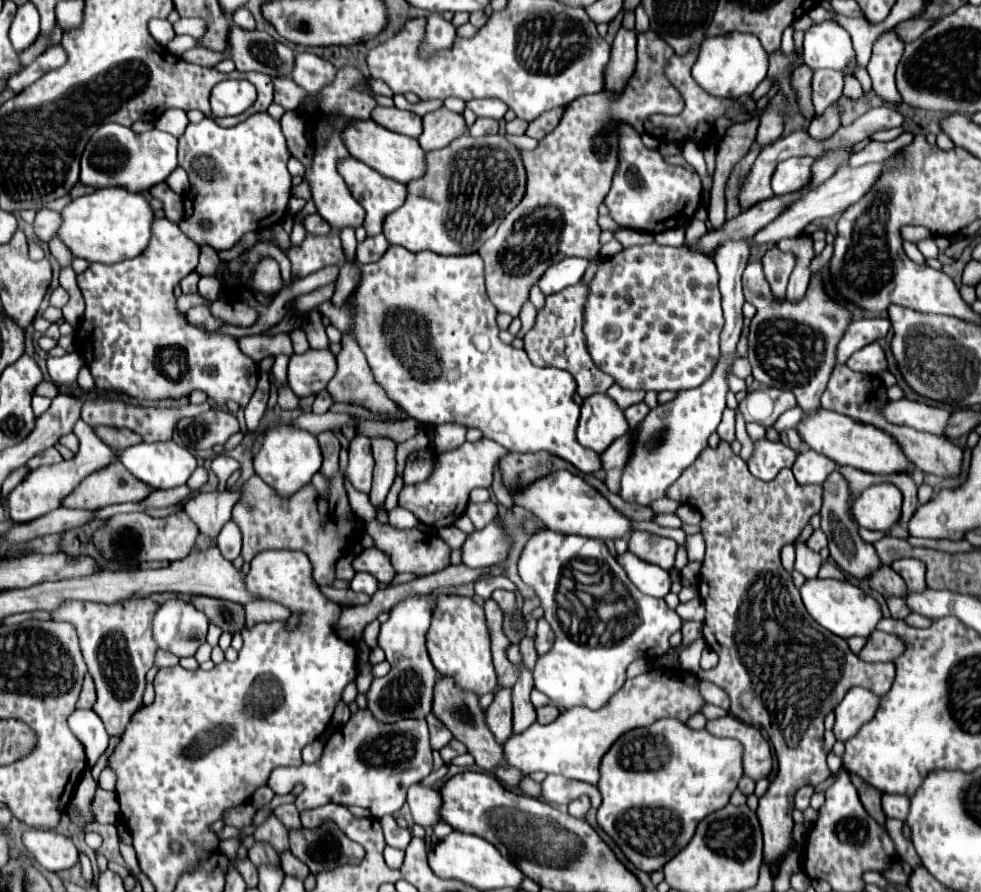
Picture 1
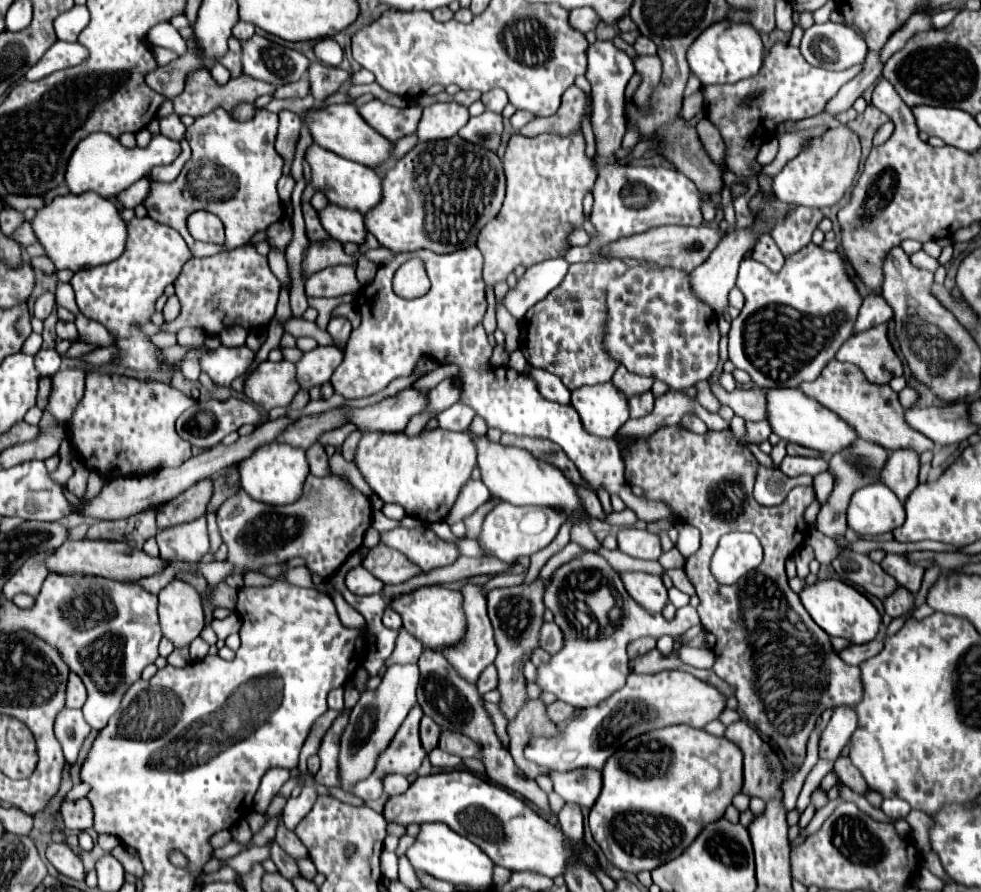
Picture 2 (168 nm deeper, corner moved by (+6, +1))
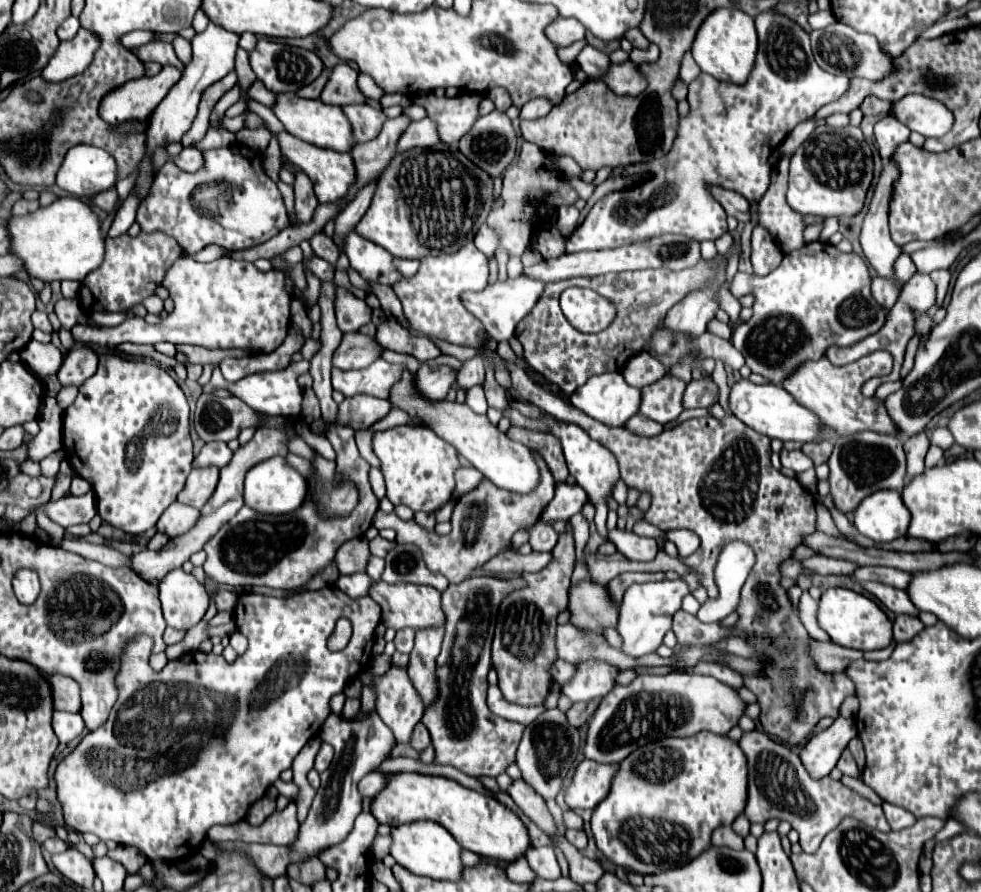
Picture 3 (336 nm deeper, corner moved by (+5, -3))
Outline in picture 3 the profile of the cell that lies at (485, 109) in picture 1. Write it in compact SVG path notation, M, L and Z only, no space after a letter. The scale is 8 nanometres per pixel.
M501 87L487 91L487 97L495 103L495 109L499 109L499 111L507 111L507 109L511 107L511 97L509 97L509 93L505 93L505 89L501 89Z

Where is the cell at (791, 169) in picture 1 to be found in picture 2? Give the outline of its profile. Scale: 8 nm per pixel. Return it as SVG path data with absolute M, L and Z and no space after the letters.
M834 127L820 135L820 141L816 145L808 145L798 157L788 161L784 169L774 177L774 195L780 201L792 201L794 205L806 205L806 207L832 207L836 205L844 193L854 183L854 177L858 173L860 163L860 139L850 127Z

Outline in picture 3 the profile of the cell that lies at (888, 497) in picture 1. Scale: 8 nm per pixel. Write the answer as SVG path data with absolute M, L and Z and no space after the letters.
M885 489L865 497L855 509L855 527L861 535L873 541L893 541L907 535L909 511L897 491Z

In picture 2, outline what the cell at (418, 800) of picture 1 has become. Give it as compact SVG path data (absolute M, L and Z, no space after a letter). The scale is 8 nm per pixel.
M388 775L388 777L384 777L384 793L386 795L400 795L400 793L404 793L406 789L410 787L410 783L408 783L408 779L404 777L404 775Z

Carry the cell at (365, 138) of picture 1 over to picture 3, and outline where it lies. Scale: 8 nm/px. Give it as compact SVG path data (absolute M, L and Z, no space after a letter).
M279 93L277 105L273 107L273 111L279 117L279 121L285 125L285 129L291 135L299 137L301 141L307 141L307 143L323 147L323 149L333 149L339 153L351 153L353 147L357 145L355 135L353 135L353 127L351 127L349 119L345 117L343 109L337 105L327 105L319 99L293 97L293 93Z

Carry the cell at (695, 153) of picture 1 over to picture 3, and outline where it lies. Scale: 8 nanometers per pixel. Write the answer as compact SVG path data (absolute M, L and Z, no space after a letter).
M687 53L685 57L683 57L683 65L681 65L681 79L683 79L683 83L691 83L691 81L695 81L697 79L697 75L699 75L701 71L699 71L699 67L697 67L697 63L693 61L693 57Z

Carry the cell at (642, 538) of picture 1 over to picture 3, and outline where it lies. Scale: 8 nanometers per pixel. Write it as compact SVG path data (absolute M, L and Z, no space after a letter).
M613 529L609 531L609 541L613 541L617 551L631 561L653 561L653 557L657 555L655 539L635 535L633 531Z

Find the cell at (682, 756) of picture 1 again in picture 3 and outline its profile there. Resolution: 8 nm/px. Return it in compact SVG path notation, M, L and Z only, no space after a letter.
M705 731L691 737L667 737L635 749L619 763L609 795L593 809L591 831L607 861L639 875L653 875L677 869L689 863L697 853L703 853L711 843L713 829L731 825L743 811L745 797L747 761L735 741L729 741L725 735Z

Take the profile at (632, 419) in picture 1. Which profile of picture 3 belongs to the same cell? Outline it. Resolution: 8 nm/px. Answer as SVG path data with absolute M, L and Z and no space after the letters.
M667 375L665 379L649 385L649 389L643 389L639 413L663 425L675 421L683 411L681 409L683 389L685 389L683 381Z

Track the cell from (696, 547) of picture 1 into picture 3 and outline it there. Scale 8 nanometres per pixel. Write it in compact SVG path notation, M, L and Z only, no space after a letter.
M679 529L679 531L667 531L667 539L673 541L679 549L679 557L689 557L699 549L699 537L693 531Z

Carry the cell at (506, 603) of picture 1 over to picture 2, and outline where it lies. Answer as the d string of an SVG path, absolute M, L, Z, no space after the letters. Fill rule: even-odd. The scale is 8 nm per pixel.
M536 577L532 583L528 583L528 587L516 585L516 587L498 587L488 591L488 615L494 627L494 639L498 645L498 655L496 655L496 669L498 669L498 691L502 693L502 703L500 709L504 711L504 715L508 719L516 717L516 713L520 711L520 705L524 705L524 701L528 699L526 693L526 677L522 673L524 663L532 657L534 649L540 647L540 625L544 623L544 589L548 587L548 579ZM524 617L528 617L528 625L524 625Z

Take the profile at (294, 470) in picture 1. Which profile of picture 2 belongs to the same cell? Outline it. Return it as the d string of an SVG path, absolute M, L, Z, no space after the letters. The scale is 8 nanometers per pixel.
M286 443L262 445L260 449L256 449L256 453L252 453L252 457L240 463L240 477L242 477L240 483L246 489L246 493L250 497L256 497L256 501L270 505L288 505L296 501L302 493L306 475L308 475L306 451Z

